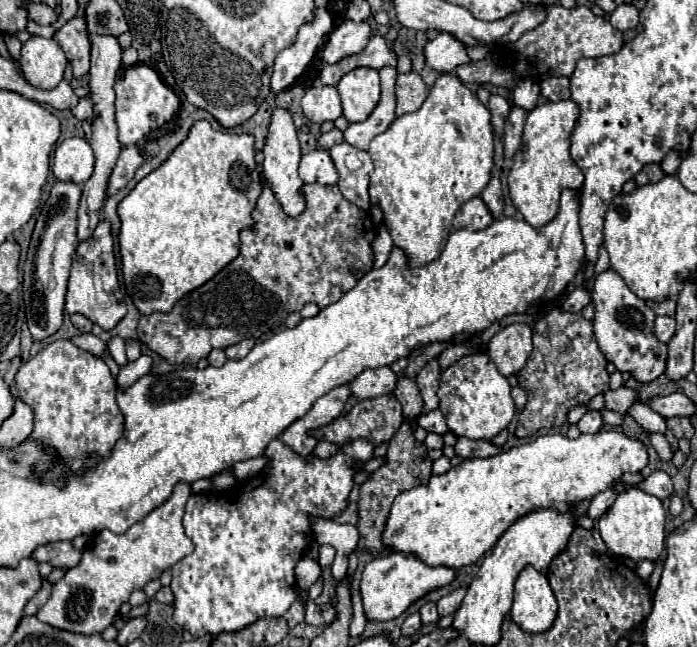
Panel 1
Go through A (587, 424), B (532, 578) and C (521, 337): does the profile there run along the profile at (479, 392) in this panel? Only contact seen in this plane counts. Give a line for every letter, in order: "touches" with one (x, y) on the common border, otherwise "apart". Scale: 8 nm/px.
A: apart
B: apart
C: touches (494, 363)

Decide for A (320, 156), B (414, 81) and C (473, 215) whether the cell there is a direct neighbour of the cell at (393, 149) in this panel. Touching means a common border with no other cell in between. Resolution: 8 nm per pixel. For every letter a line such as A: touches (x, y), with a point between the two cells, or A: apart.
A: apart
B: touches (418, 108)
C: touches (460, 208)

